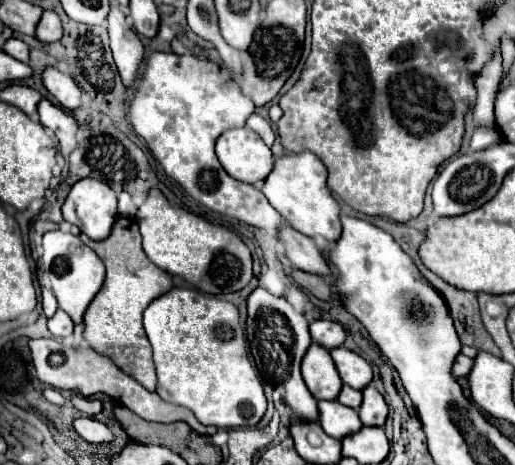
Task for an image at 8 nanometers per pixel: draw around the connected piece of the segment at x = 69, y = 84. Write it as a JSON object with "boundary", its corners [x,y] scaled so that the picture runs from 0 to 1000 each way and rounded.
{"boundary":[[[99,142],[83,155],[83,181],[122,232],[150,237],[157,228],[157,194],[134,159],[122,159],[118,151]]]}

